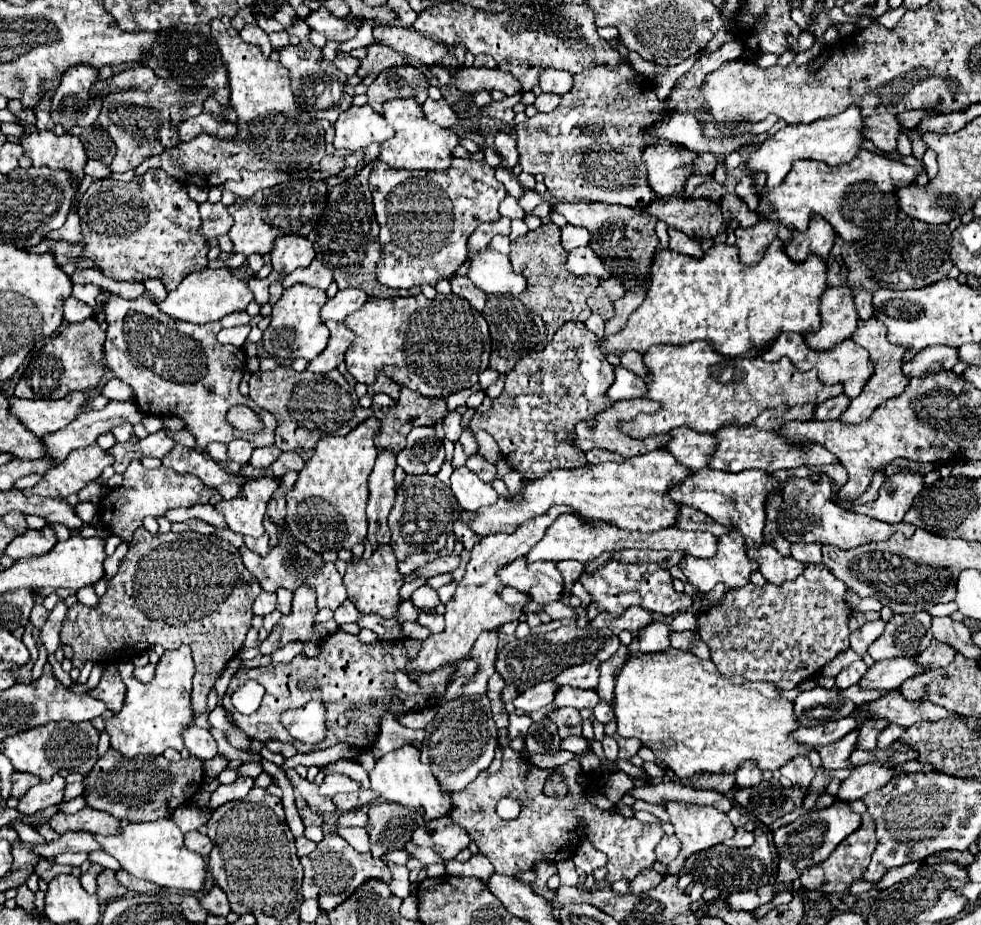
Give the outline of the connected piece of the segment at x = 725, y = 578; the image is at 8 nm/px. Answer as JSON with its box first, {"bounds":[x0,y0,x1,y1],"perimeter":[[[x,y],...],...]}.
{"bounds":[680,529,758,593],"perimeter":[[[730,529],[730,535],[724,535],[720,537],[718,541],[718,551],[714,557],[710,559],[690,559],[690,555],[686,555],[686,559],[680,563],[680,569],[684,571],[686,579],[700,589],[700,593],[708,593],[712,591],[718,583],[724,583],[726,587],[730,589],[738,589],[746,583],[750,583],[750,575],[754,571],[758,571],[758,565],[752,561],[750,563],[750,557],[746,555],[746,543],[744,543],[744,537],[736,531],[736,529]]]}

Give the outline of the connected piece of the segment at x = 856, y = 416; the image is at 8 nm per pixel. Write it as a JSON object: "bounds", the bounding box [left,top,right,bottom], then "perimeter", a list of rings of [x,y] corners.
{"bounds":[840,317,910,423],"perimeter":[[[872,317],[872,319],[868,319],[868,321],[860,321],[860,323],[858,323],[858,331],[850,337],[856,345],[864,347],[864,349],[870,353],[876,371],[874,371],[874,375],[870,377],[870,381],[866,383],[864,393],[858,395],[856,399],[852,399],[848,411],[842,413],[840,419],[846,421],[846,423],[860,423],[860,421],[866,421],[868,415],[870,415],[880,403],[884,403],[886,399],[892,399],[894,395],[902,393],[902,391],[906,389],[908,381],[910,381],[910,377],[902,371],[904,355],[906,355],[906,347],[892,345],[892,343],[886,339],[886,333],[888,333],[888,331],[886,331],[886,325],[884,325],[880,319]]]}

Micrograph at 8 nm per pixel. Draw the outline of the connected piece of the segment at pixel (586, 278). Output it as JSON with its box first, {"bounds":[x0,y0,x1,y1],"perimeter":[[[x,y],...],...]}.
{"bounds":[482,223,600,373],"perimeter":[[[546,223],[512,241],[512,267],[528,277],[528,287],[522,295],[488,295],[482,311],[492,337],[490,367],[498,373],[508,373],[524,355],[542,351],[564,323],[586,321],[590,317],[592,311],[586,299],[600,279],[594,275],[572,275],[566,269],[566,259],[568,251],[560,245],[560,227],[554,223]]]}

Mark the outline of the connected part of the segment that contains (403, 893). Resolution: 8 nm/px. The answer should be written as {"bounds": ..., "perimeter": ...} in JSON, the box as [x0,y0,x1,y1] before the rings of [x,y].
{"bounds":[382,855,410,899],"perimeter":[[[386,855],[382,857],[384,863],[388,865],[388,869],[394,873],[394,881],[390,883],[390,891],[400,899],[406,899],[410,895],[410,881],[408,881],[408,867],[406,865],[396,865],[392,863]]]}

